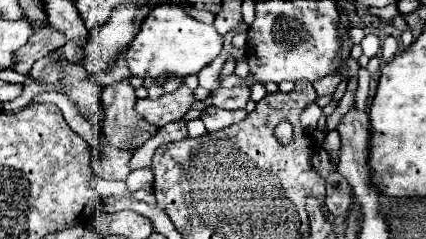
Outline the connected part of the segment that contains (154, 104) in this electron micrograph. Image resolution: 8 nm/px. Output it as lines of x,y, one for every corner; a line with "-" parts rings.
181,85
173,93
165,93
159,99
139,99
137,101
137,111
153,125
163,127
171,121
183,119
183,115
191,109
191,103
195,101
193,91
187,85

